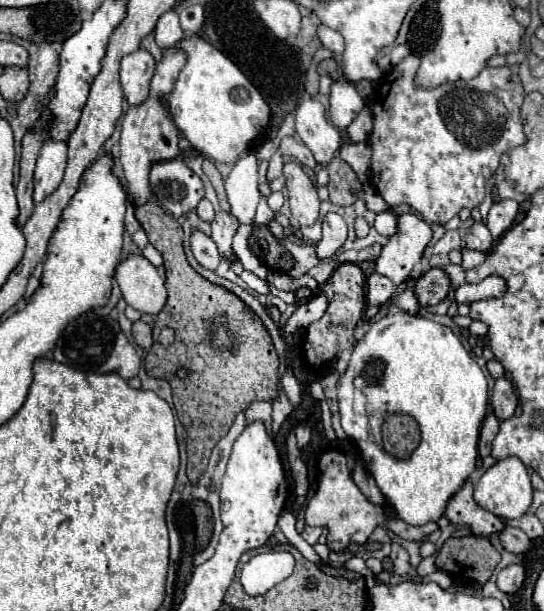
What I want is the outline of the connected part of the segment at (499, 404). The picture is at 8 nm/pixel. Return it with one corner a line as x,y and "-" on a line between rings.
498,378
494,388
492,388
492,406
494,406
494,414
500,420
506,420
514,414
518,404
518,396
516,390
510,382
506,382
506,378

